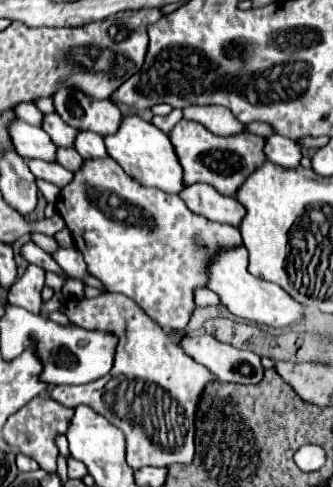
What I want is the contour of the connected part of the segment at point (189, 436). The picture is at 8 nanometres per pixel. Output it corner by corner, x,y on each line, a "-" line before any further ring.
101,292
97,298
67,298
61,312
71,324
101,330
117,336
115,364
111,372
95,382
81,386
55,386
51,398
65,408
79,404
91,406
111,424
123,430
127,442
127,464
137,470
143,466
169,466
175,462
191,464
195,436
195,408
199,392
207,380
215,380
201,364
191,360
173,338
159,328
145,312
123,294

